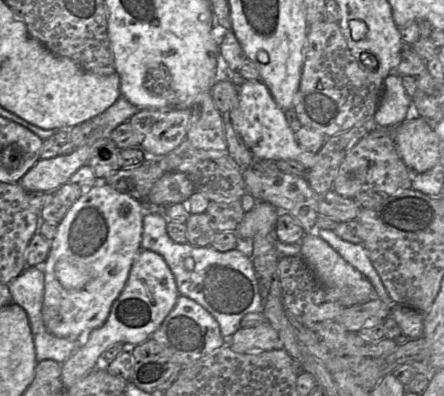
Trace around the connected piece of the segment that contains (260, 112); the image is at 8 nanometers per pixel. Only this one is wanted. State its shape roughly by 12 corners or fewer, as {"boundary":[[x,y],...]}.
{"boundary":[[261,80],[238,87],[237,129],[253,156],[307,170],[285,111]]}

